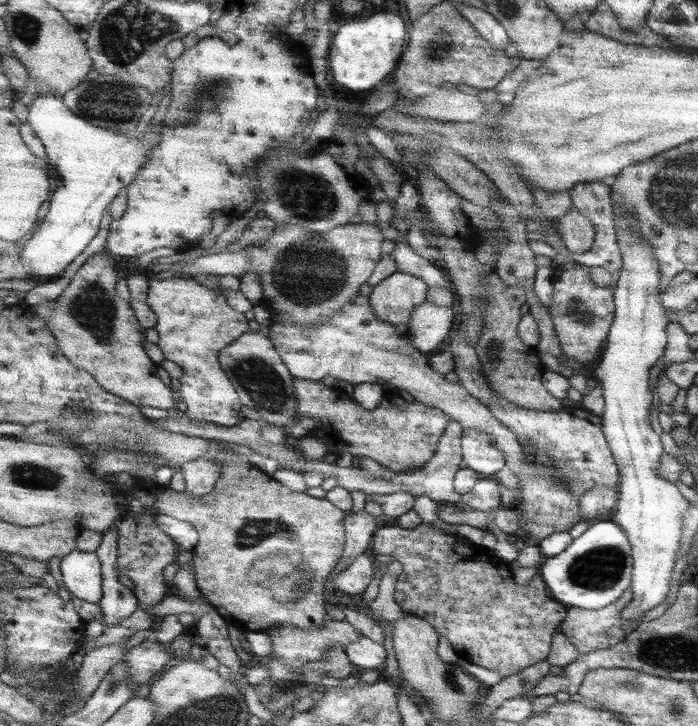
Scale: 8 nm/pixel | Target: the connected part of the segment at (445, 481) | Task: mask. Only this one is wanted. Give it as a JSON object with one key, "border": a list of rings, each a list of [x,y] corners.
{"border":[[[459,422],[449,424],[449,430],[445,432],[445,438],[441,440],[441,448],[437,448],[437,456],[433,456],[433,460],[429,460],[429,464],[425,464],[423,470],[419,470],[419,472],[403,474],[403,476],[395,476],[391,480],[385,480],[385,478],[373,478],[369,472],[361,470],[361,468],[339,468],[337,470],[339,486],[349,490],[349,492],[363,492],[363,494],[367,494],[367,498],[389,496],[389,494],[405,494],[407,492],[413,498],[427,496],[437,504],[461,506],[463,496],[457,494],[455,480],[457,480],[457,474],[461,472],[459,464],[465,462],[465,458],[463,458],[463,430],[465,430],[465,426],[461,426]]]}

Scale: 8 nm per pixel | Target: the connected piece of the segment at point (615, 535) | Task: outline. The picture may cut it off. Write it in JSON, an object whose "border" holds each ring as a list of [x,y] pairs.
{"border":[[[589,522],[589,528],[577,536],[563,552],[547,558],[539,566],[539,576],[547,586],[547,594],[553,596],[553,602],[567,608],[581,608],[587,612],[601,610],[621,598],[625,590],[631,588],[631,546],[627,534],[611,522]]]}

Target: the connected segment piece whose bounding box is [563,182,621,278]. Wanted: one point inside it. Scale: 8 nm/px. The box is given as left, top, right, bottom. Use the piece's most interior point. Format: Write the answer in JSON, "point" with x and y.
{"point":[594,200]}

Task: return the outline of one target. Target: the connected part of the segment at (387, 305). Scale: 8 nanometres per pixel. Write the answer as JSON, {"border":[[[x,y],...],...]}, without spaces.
{"border":[[[397,272],[377,284],[371,292],[377,316],[389,324],[409,324],[413,312],[429,300],[429,284],[407,272]]]}

